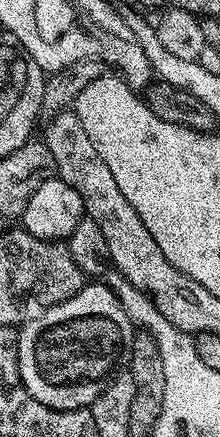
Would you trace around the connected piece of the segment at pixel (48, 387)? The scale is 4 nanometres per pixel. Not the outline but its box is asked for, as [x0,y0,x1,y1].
[17,282,135,410]

